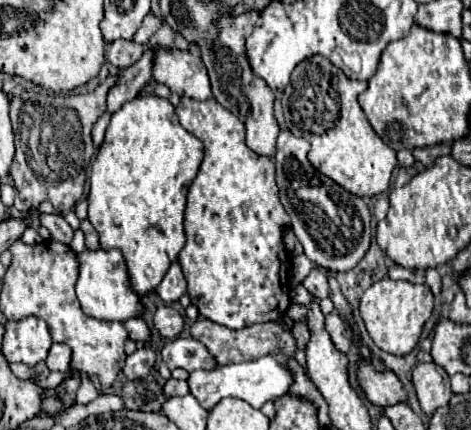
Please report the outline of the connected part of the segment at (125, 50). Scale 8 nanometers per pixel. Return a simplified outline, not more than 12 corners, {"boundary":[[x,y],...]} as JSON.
{"boundary":[[124,39],[106,43],[106,59],[126,69],[142,57],[144,45]]}

